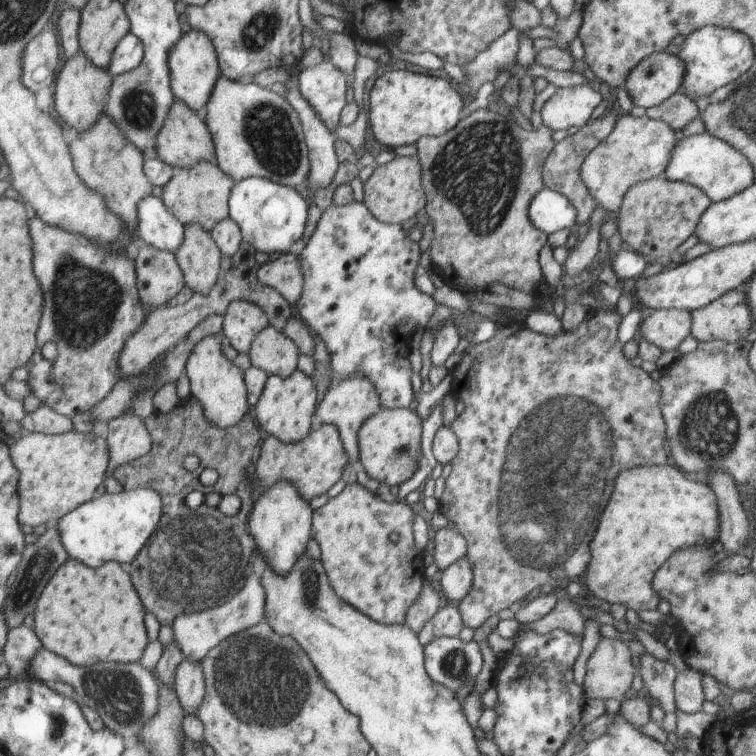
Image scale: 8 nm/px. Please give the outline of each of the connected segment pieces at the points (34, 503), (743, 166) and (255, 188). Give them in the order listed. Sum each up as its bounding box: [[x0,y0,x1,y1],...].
[[11,428,111,528],[663,132,755,202],[231,177,308,255]]

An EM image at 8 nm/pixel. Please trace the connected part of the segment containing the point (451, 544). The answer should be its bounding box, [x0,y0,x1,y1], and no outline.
[434,525,467,571]

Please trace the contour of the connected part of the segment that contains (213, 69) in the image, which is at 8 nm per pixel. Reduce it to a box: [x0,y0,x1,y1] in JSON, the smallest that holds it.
[171,30,223,111]

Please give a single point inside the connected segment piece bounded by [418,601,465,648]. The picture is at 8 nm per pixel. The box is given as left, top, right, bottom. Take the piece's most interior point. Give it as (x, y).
(447, 622)

